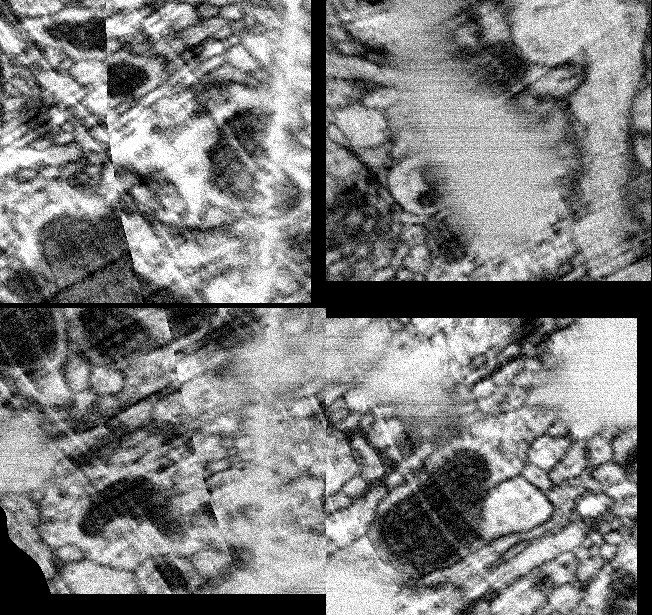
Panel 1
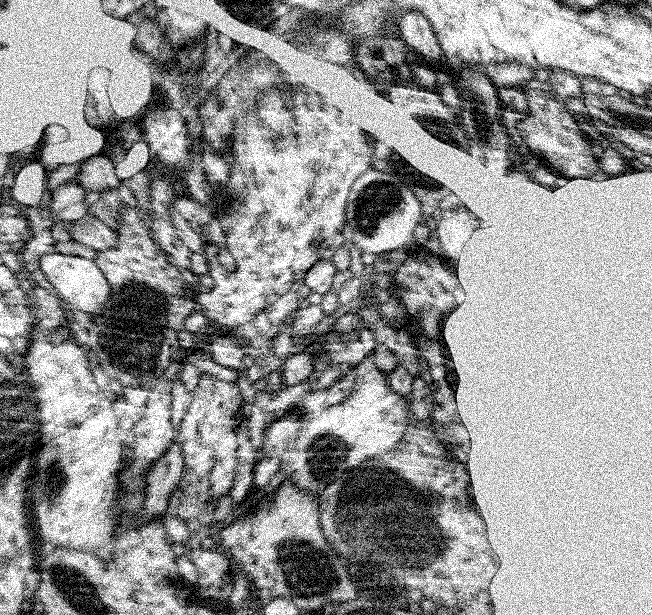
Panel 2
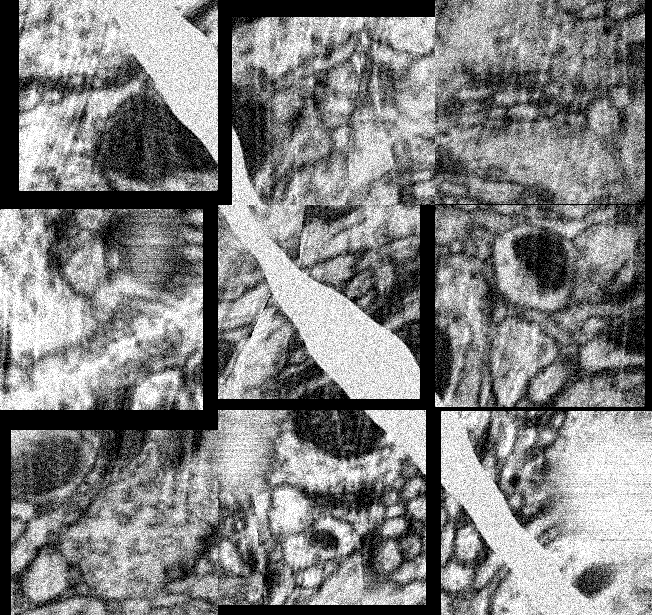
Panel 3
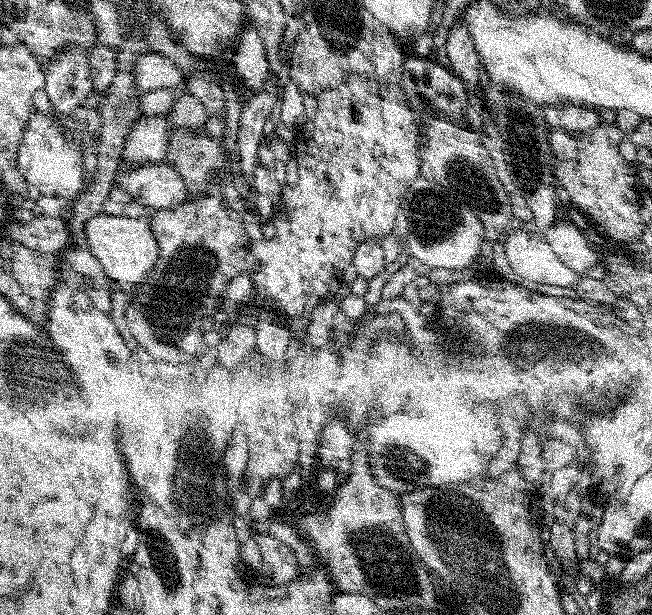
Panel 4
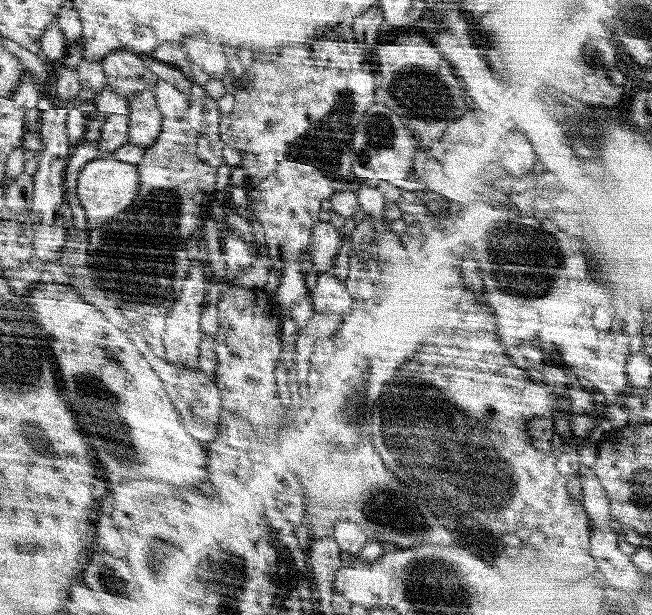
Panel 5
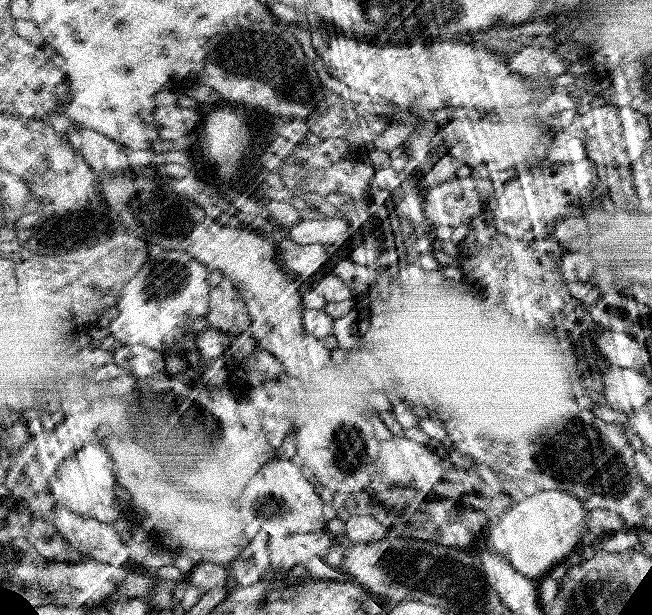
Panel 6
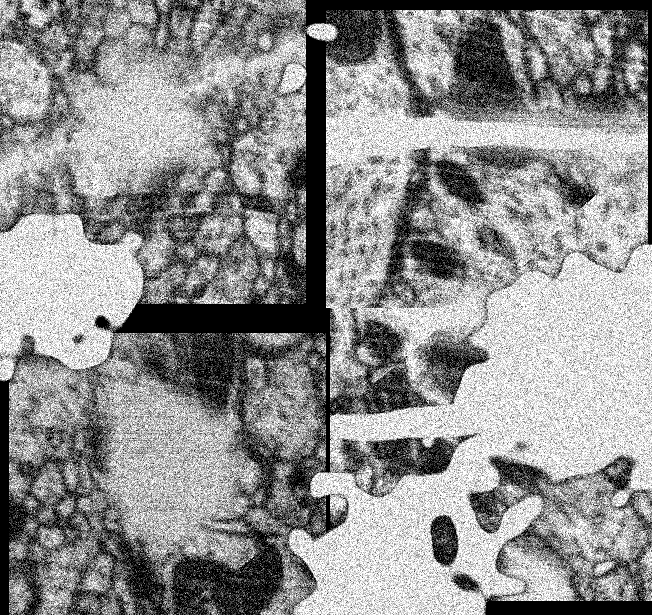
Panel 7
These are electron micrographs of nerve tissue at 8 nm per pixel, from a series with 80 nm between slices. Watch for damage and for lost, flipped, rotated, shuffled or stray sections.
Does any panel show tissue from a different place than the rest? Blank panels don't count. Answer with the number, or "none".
none

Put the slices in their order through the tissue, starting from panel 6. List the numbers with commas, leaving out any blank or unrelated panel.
6, 3, 7, 4, 2, 1, 5

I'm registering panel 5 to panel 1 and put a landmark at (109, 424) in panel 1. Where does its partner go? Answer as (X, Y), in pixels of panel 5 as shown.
(308, 558)

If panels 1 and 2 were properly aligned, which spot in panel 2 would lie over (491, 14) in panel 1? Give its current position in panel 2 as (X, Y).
(510, 70)

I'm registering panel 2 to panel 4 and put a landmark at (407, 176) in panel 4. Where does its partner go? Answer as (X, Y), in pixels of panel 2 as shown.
(347, 178)

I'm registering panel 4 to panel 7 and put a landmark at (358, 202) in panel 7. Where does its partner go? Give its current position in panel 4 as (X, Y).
(75, 550)

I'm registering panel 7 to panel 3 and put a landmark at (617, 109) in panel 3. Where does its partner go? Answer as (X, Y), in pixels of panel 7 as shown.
(259, 13)

